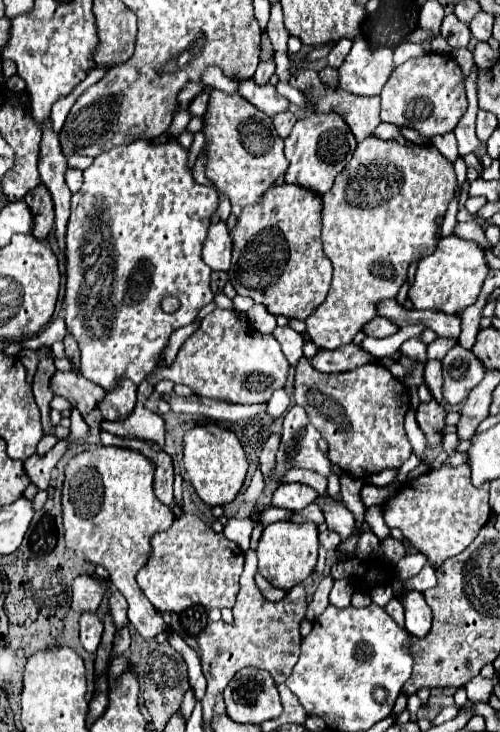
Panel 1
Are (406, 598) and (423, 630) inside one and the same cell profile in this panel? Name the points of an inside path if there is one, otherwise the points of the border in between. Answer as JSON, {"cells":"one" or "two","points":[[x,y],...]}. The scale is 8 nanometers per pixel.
{"cells":"one","points":[[418,614]]}

